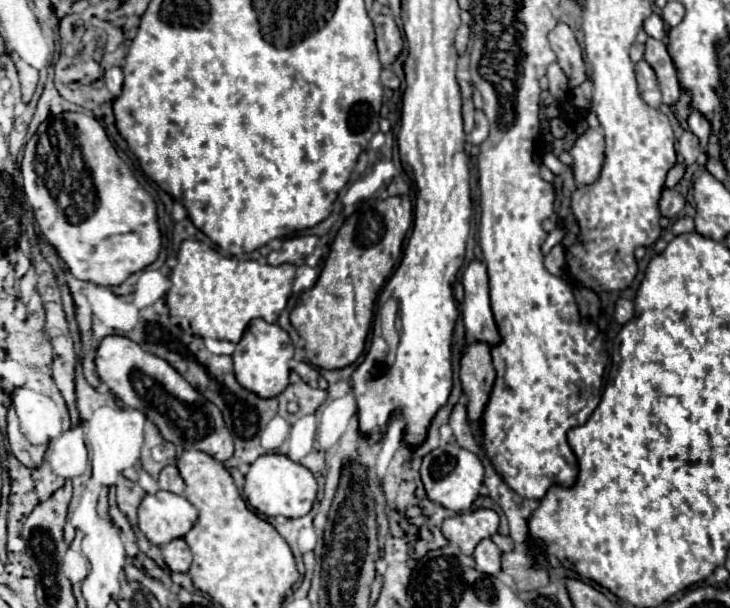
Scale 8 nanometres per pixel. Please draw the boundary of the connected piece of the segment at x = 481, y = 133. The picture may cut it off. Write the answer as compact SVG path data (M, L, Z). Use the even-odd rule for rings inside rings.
M476 110L476 126L470 134L470 144L480 144L488 138L488 130L490 130L490 124L488 124L488 118L482 110Z

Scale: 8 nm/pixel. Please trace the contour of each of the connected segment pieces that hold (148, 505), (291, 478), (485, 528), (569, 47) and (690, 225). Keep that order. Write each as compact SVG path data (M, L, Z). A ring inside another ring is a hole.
M166 490L146 494L138 506L138 528L156 546L182 538L196 518L196 508L184 496Z
M282 454L260 456L254 464L250 464L250 472L246 474L246 484L244 484L244 494L252 508L256 508L266 516L282 514L286 518L306 516L316 500L316 490L318 484L312 472Z
M474 510L446 518L442 524L442 532L450 544L458 544L464 554L472 556L480 540L498 534L498 526L500 518L494 510Z
M558 22L556 28L548 34L552 50L558 56L558 64L562 66L564 74L568 76L568 86L574 88L586 80L586 66L582 60L582 50L576 42L572 28L564 22Z
M685 216L679 220L677 220L671 227L671 230L675 236L692 232L695 229L694 220L692 217Z

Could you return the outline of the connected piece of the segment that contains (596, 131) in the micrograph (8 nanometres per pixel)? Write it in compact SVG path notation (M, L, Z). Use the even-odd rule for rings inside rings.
M588 128L574 142L570 156L574 158L572 174L576 184L592 184L602 168L604 160L604 136L600 128Z

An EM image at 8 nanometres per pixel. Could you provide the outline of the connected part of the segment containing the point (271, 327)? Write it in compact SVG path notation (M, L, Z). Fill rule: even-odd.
M252 320L242 340L236 344L234 358L234 374L240 386L252 390L260 398L274 398L288 386L290 376L290 358L294 356L294 346L290 344L288 334L278 324L268 324L264 320Z

